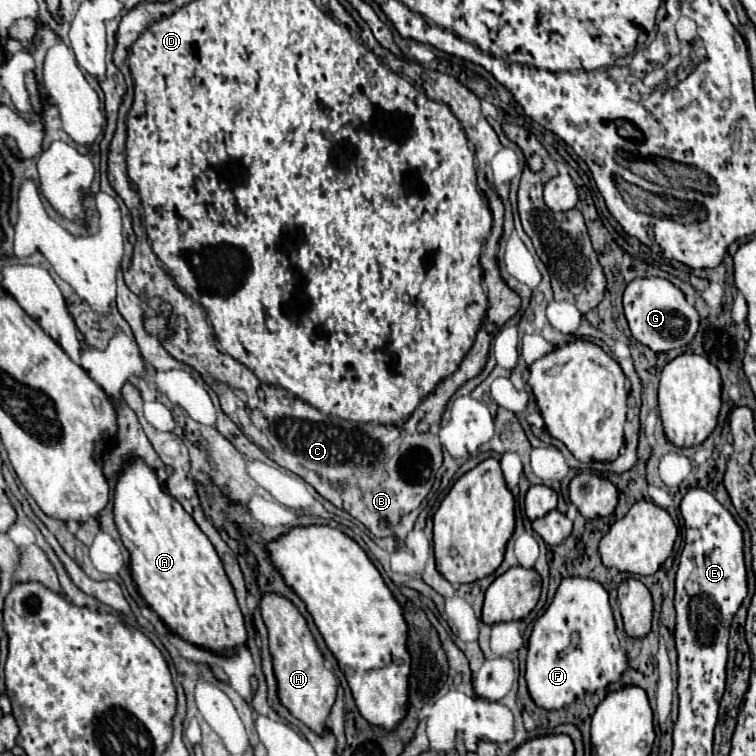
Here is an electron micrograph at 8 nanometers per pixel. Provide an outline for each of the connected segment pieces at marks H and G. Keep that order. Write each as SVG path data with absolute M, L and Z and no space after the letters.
M264 593L260 599L260 609L264 623L268 627L270 653L274 659L274 673L278 679L278 697L296 719L306 723L312 731L322 733L326 729L330 707L336 701L338 679L330 669L324 667L324 657L308 629L304 615L288 597L278 593Z
M662 277L630 281L624 291L624 313L634 339L642 345L648 345L652 351L686 347L694 339L700 325L700 315L696 307L686 301L686 295L674 283Z

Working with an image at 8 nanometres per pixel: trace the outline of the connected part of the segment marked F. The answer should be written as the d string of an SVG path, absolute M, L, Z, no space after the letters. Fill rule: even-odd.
M562 579L554 601L536 621L528 641L526 683L534 703L542 709L560 709L580 693L594 693L618 681L626 669L626 651L616 635L608 591L594 579Z

